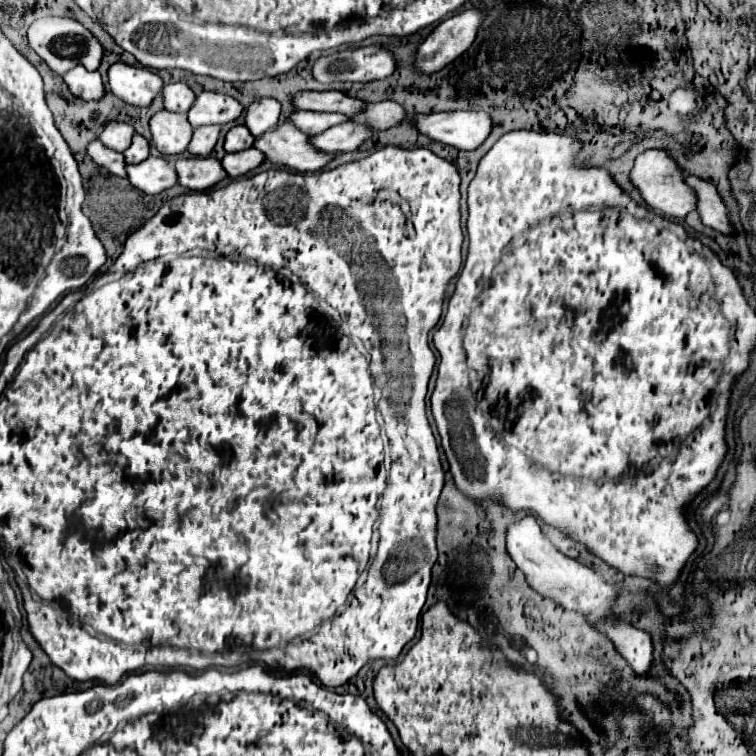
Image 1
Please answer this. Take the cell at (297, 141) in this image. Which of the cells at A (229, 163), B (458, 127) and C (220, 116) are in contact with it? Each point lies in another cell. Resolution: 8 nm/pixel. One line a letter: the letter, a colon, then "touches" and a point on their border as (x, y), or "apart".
A: touches (260, 151)
B: apart
C: apart

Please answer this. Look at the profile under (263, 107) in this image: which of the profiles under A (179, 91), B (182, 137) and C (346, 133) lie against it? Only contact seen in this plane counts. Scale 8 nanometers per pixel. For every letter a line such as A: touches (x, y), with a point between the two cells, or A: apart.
A: apart
B: apart
C: apart

